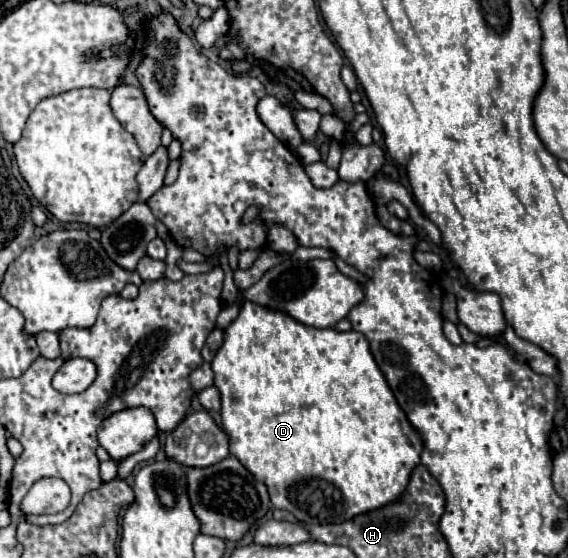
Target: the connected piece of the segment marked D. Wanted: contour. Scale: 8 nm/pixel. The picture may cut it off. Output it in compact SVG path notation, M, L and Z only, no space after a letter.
M244 301L238 317L226 327L224 343L216 351L210 365L214 371L214 385L220 391L222 425L230 437L230 453L234 457L238 457L238 461L242 461L242 465L246 465L246 469L250 469L250 473L254 477L258 477L258 481L266 483L272 505L276 509L286 509L298 521L308 523L308 525L342 523L346 519L352 519L358 513L382 507L390 501L396 501L400 497L400 493L406 489L412 469L420 463L422 441L420 441L418 433L412 429L412 425L408 423L400 405L396 403L392 389L388 387L382 371L378 369L378 365L370 353L370 343L362 333L308 327L308 325L302 325L300 321L292 319L284 311L274 311L274 309L266 309L264 305L254 305L252 301Z

